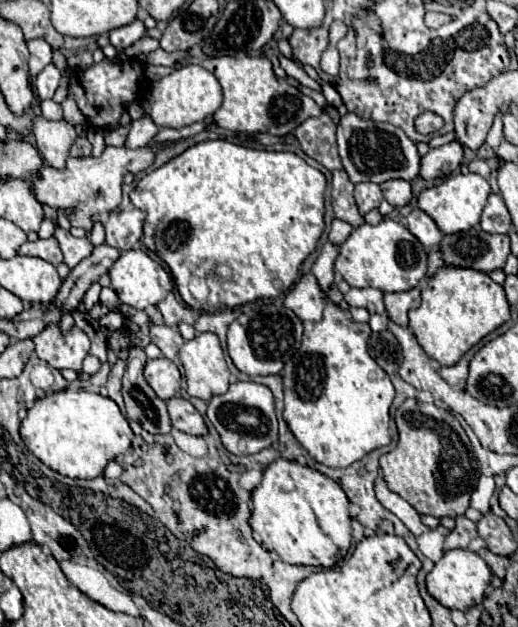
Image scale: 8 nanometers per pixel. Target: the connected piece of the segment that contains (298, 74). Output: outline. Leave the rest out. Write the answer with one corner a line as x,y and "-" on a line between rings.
279,54
279,61
281,67
285,70
286,74
290,77
297,79
301,85
309,87
316,91
321,91
321,86
309,77
302,68
289,58
286,58
282,54

